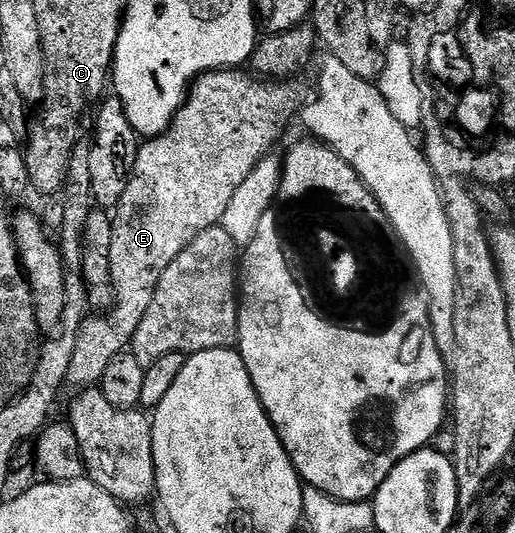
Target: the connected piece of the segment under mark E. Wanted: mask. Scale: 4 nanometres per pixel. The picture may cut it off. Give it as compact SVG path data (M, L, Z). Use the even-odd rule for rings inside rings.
M243 68L208 70L191 83L187 99L166 132L140 145L125 196L121 196L119 205L113 210L115 227L109 260L113 264L115 303L110 310L89 316L81 324L73 344L73 360L69 363L68 387L98 387L105 376L105 368L130 347L137 328L141 328L141 320L145 320L145 312L149 312L149 304L153 304L153 292L161 276L165 276L165 268L169 268L201 232L222 223L225 208L229 208L229 200L233 200L237 188L245 184L249 172L257 168L260 160L274 151L271 149L278 144L291 117L300 113L299 90L294 84L291 80L264 80Z

